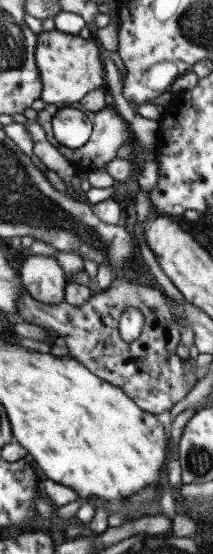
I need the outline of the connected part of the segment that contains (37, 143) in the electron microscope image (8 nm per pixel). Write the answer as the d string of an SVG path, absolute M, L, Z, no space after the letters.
M26 121L33 140L34 157L43 169L56 172L61 179L72 178L77 174L73 164L51 142L48 142L44 129L38 123Z

